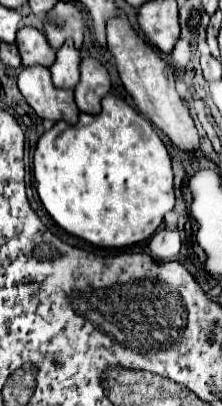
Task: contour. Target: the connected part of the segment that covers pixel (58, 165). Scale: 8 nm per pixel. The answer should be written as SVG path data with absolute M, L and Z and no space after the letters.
M107 94L101 104L101 114L79 114L77 124L61 120L39 138L33 156L33 176L45 210L63 230L95 246L123 248L147 240L159 228L163 216L173 210L173 170L163 140L145 116L113 94Z

